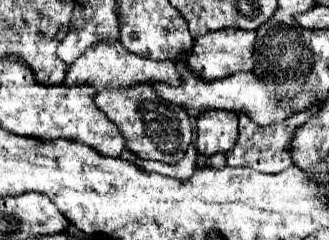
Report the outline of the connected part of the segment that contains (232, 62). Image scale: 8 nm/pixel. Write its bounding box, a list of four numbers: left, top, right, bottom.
[191,27,255,81]

